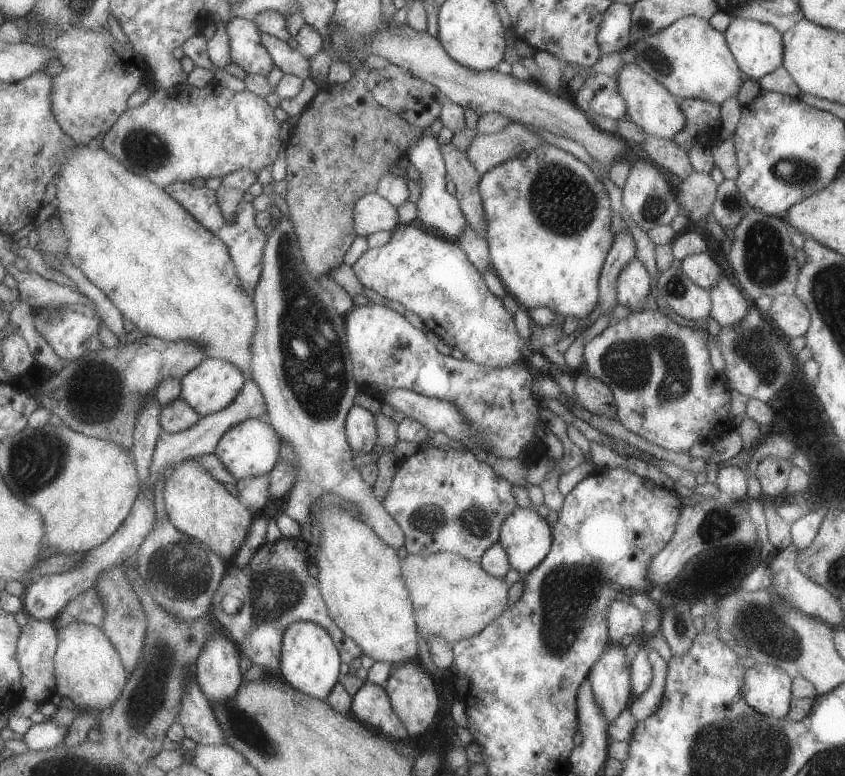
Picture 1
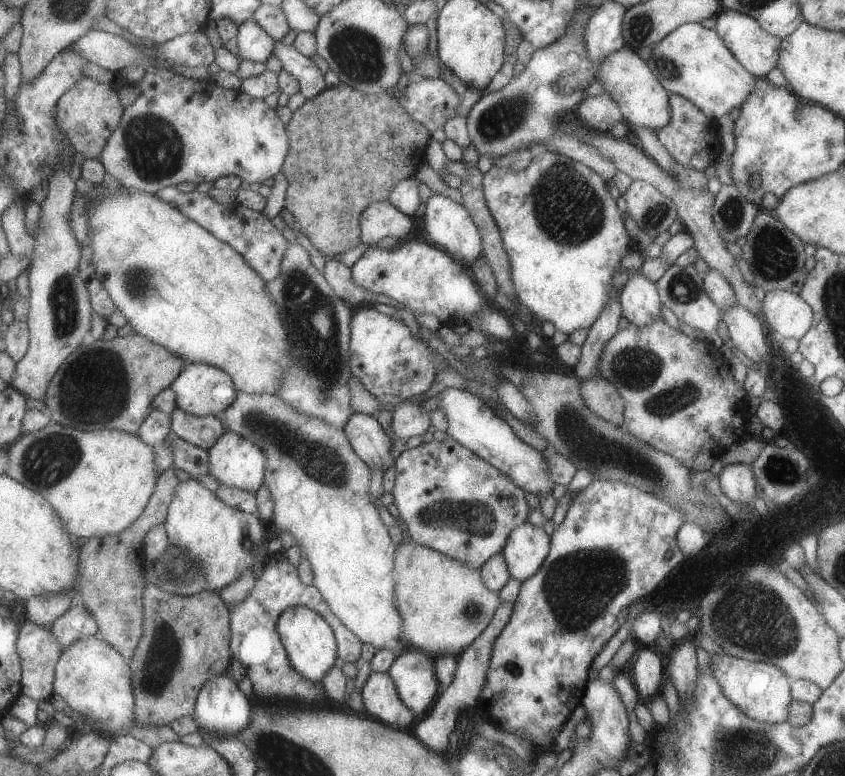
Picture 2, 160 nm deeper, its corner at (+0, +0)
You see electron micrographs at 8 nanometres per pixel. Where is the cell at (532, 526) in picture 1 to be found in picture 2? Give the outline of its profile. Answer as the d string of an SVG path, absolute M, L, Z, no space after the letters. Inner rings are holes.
M528 521L516 526L507 537L505 546L501 549L508 573L511 578L519 582L533 576L539 570L541 563L549 552L550 537L549 530L537 528Z

